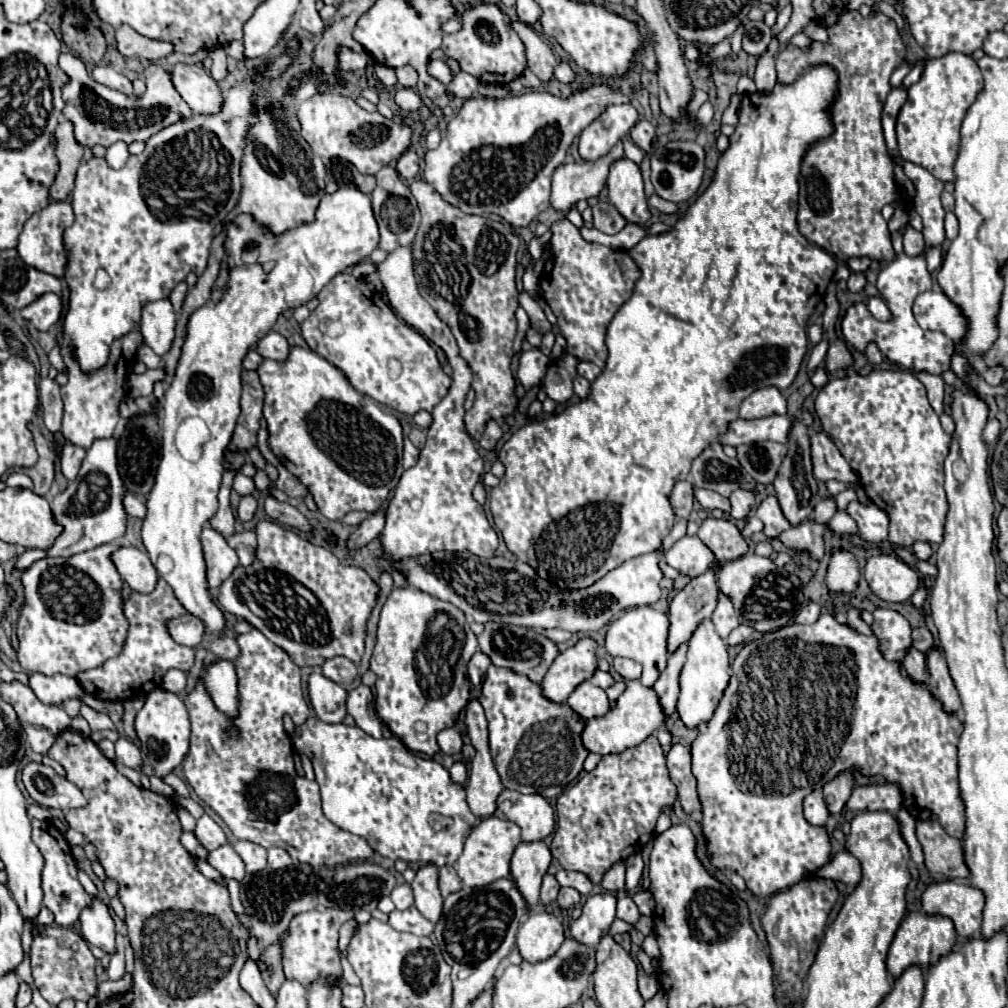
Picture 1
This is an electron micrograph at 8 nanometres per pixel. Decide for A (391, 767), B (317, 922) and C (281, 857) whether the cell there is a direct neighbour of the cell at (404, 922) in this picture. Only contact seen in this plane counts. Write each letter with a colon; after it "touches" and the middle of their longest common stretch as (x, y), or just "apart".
A: apart
B: apart
C: apart

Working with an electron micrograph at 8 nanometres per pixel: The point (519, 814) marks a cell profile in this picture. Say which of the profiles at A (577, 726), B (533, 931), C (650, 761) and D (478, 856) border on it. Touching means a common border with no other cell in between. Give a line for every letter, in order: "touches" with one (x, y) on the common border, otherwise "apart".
A: touches (525, 793)
B: apart
C: touches (555, 821)
D: touches (518, 825)

